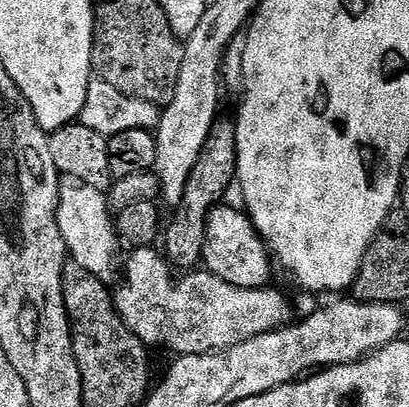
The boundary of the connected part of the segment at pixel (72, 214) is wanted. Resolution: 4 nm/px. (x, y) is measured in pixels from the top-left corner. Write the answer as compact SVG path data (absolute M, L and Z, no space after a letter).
M64 177L59 184L61 193L57 199L57 221L65 251L72 263L91 270L91 274L105 278L113 268L113 255L117 252L119 237L106 193L95 190L83 182Z

